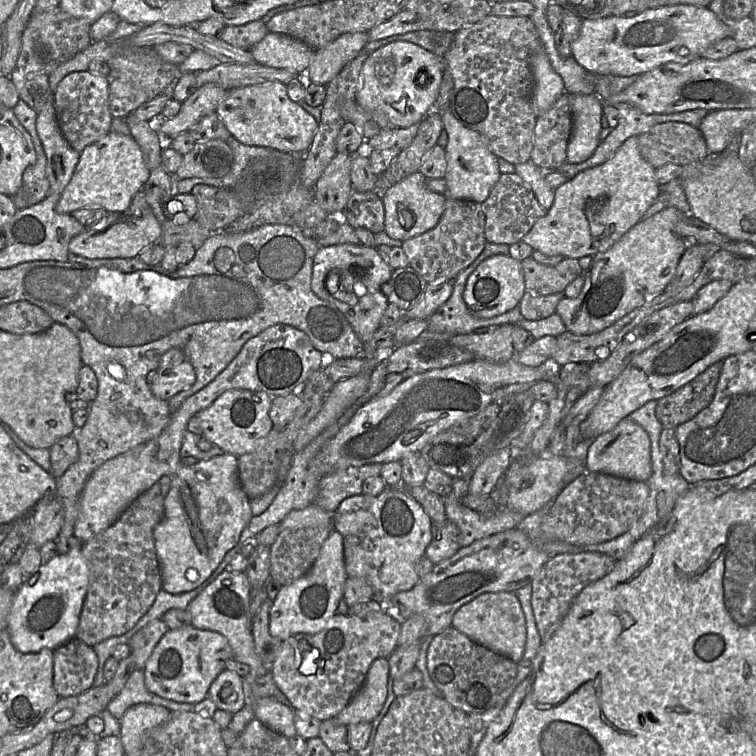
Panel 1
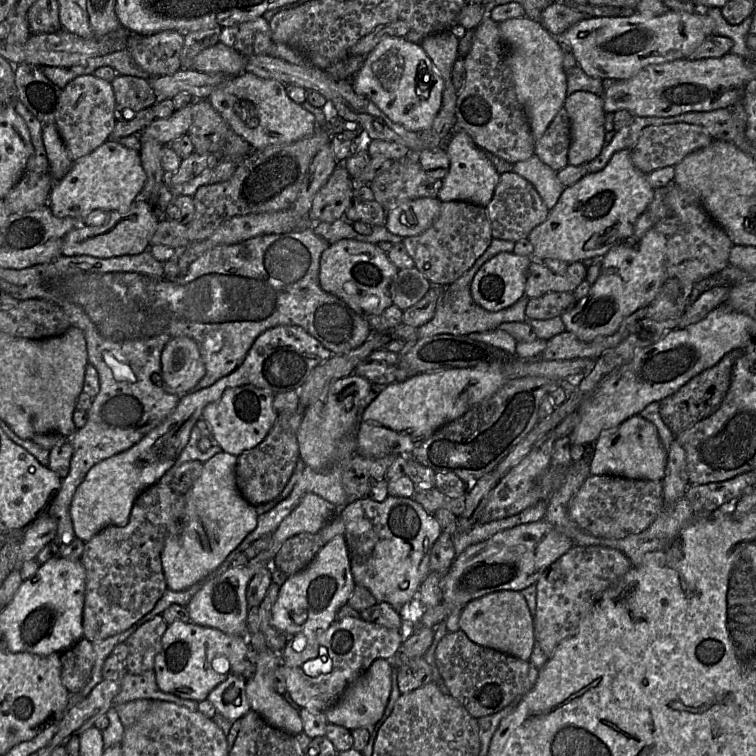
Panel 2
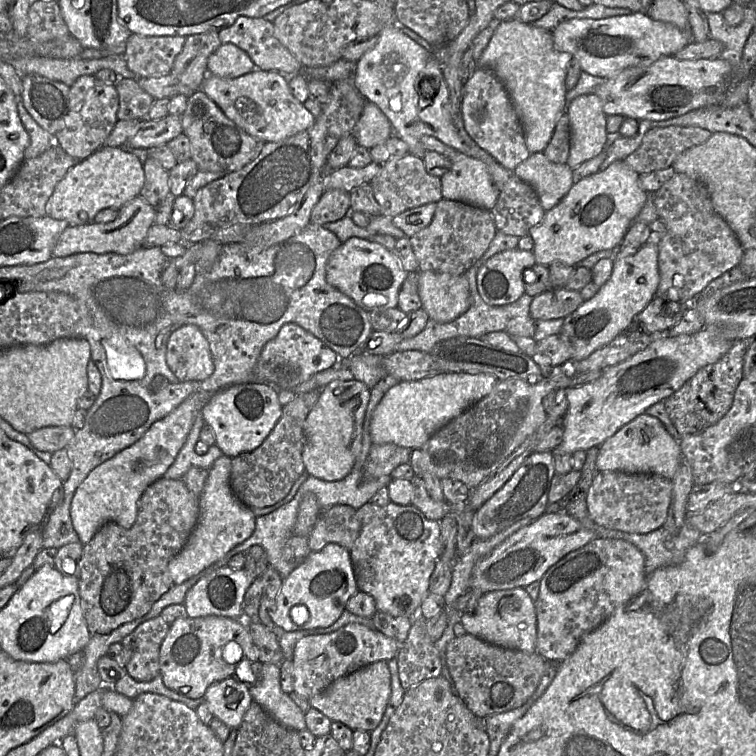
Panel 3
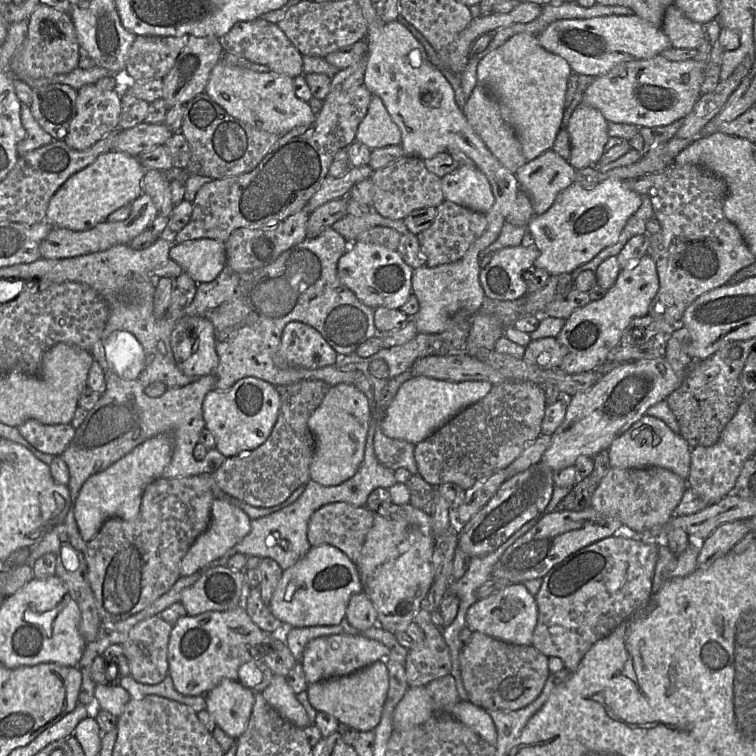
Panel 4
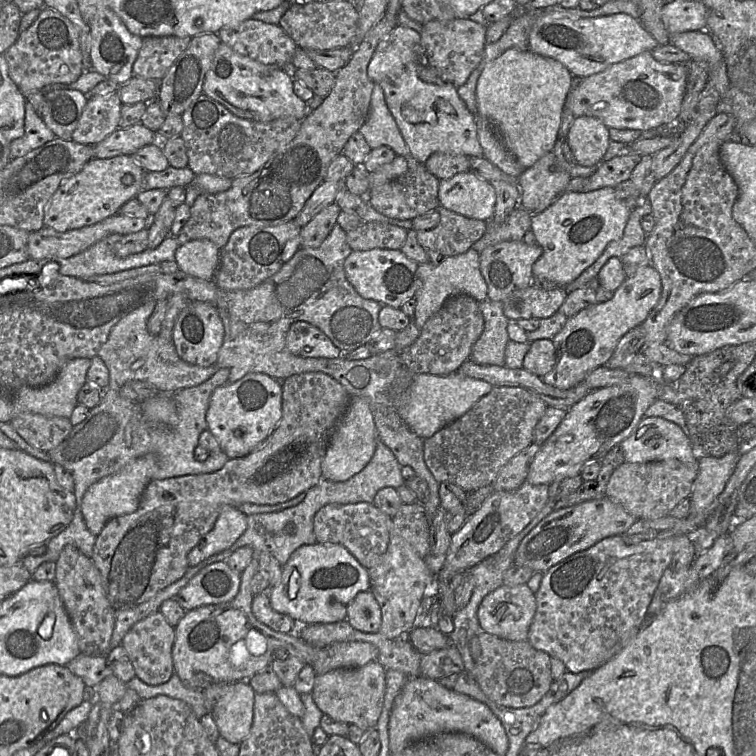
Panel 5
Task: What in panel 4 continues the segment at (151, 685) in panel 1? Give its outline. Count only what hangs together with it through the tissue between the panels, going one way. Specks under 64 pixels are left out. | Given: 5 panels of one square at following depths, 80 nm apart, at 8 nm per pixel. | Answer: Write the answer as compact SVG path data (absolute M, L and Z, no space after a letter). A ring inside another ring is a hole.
M239 606L230 611L208 611L197 616L185 616L173 625L168 643L168 675L175 689L186 696L205 696L222 680L239 681L240 668L248 663L263 661L269 651L271 633L261 630L249 617L245 608Z

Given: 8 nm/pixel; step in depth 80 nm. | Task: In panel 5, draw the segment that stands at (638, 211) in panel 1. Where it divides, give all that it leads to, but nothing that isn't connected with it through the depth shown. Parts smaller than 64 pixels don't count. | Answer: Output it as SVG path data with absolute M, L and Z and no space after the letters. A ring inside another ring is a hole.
M606 187L591 192L564 191L542 213L532 214L531 230L544 251L533 264L533 276L547 278L562 287L570 284L597 260L610 242L623 235L632 210L627 203L616 197L614 188Z

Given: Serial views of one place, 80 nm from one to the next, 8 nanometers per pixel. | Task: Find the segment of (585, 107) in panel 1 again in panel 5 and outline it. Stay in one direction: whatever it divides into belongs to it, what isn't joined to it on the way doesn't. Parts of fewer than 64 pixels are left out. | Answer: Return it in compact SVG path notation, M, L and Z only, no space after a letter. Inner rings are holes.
M593 116L576 117L570 127L567 141L576 163L591 167L602 161L609 143L609 128Z

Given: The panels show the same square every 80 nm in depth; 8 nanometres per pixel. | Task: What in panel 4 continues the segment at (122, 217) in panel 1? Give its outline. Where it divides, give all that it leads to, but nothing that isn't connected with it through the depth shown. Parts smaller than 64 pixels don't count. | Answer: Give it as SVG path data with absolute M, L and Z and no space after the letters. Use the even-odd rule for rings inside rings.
M142 193L130 204L131 212L127 219L117 222L105 221L85 231L73 231L57 228L49 232L40 243L39 251L42 259L65 259L82 256L94 252L101 252L115 245L127 245L132 239L148 229L149 224L157 215L157 209L151 197Z

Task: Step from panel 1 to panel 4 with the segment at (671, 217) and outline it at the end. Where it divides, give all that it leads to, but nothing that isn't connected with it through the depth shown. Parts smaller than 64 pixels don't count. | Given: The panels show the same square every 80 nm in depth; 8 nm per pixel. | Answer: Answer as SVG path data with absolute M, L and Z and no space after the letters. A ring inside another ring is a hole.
M646 254L631 268L622 269L615 284L603 298L589 302L573 312L556 337L566 349L559 366L568 374L594 370L607 360L609 352L619 345L622 335L631 321L648 314L659 290L659 276L653 258Z

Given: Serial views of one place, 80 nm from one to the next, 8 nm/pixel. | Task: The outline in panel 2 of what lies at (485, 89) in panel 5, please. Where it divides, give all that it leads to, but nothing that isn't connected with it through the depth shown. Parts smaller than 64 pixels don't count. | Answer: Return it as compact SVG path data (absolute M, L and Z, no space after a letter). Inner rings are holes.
M526 16L505 20L499 23L499 29L509 50L507 63L512 73L517 99L529 120L535 143L564 106L567 91L566 71L563 68L564 51L558 39L541 23Z

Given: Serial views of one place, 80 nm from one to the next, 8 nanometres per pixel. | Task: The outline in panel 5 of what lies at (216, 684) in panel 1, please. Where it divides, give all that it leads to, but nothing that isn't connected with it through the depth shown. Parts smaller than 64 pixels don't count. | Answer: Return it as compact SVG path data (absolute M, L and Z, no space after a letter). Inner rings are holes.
M232 682L211 711L219 734L227 741L240 745L250 734L255 691L247 682Z

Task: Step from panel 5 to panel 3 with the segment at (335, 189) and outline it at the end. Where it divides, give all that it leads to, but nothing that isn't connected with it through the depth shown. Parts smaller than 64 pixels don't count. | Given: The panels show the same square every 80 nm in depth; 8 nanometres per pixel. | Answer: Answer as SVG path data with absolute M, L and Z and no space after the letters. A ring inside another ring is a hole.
M372 161L363 168L342 167L323 175L325 190L340 189L351 192L354 188L370 183L379 173L383 164Z

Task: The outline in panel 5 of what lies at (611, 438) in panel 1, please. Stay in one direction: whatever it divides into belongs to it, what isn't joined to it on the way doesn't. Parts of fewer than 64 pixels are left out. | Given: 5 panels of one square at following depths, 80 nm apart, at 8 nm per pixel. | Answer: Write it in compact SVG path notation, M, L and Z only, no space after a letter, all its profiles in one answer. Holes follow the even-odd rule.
M659 416L643 417L620 444L625 462L649 463L676 459L694 462L691 441L676 423Z

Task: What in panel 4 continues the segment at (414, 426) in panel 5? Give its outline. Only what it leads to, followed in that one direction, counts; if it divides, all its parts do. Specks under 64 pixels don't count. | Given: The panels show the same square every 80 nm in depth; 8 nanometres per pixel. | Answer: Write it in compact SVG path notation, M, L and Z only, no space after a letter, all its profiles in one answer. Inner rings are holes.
M416 376L404 382L389 404L382 432L390 438L405 440L414 445L430 437L464 409L483 399L492 389L487 381L451 382L425 376Z

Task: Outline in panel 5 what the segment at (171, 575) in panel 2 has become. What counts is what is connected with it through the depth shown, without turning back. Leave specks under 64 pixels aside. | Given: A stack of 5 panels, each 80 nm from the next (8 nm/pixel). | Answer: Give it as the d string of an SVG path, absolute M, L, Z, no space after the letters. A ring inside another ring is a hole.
M224 506L213 529L189 552L189 567L231 547L246 529L247 515L237 507Z

